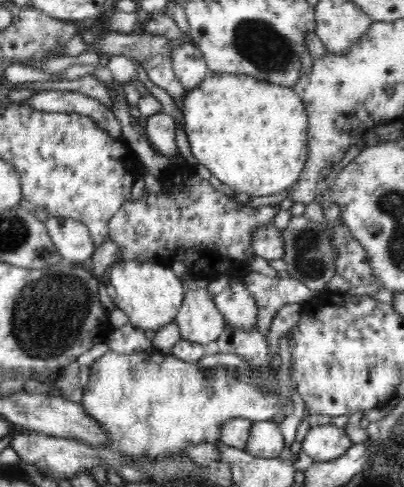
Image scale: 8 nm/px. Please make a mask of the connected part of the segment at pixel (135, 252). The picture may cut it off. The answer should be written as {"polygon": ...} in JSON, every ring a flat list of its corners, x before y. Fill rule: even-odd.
{"polygon":[[169,162,160,176,163,193,157,195,147,188,141,198,124,203,119,211,109,220,109,236,118,247,118,262,127,260,148,261,170,267,176,260,182,261,194,279,201,277,211,280,218,272,234,272,244,276,248,258,254,255,251,247,253,230,262,225,273,225,274,217,280,210,279,205,267,205,257,208,237,203,221,191,215,190,206,179,196,175,196,165]]}

